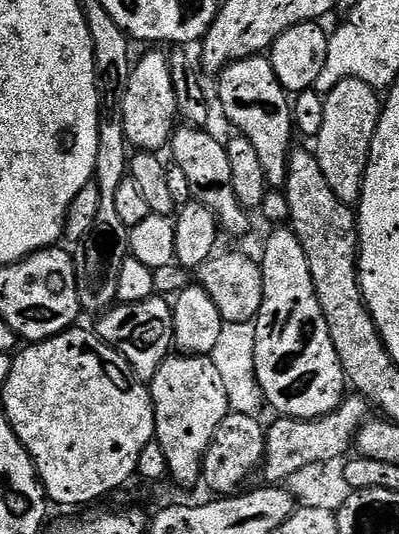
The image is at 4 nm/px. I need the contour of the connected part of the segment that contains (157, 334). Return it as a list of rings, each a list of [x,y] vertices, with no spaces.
[[[152,296],[136,302],[119,302],[106,311],[94,323],[93,329],[99,339],[108,342],[133,368],[142,382],[150,384],[161,364],[172,353],[175,344],[175,325],[173,324],[172,303],[160,296]]]

